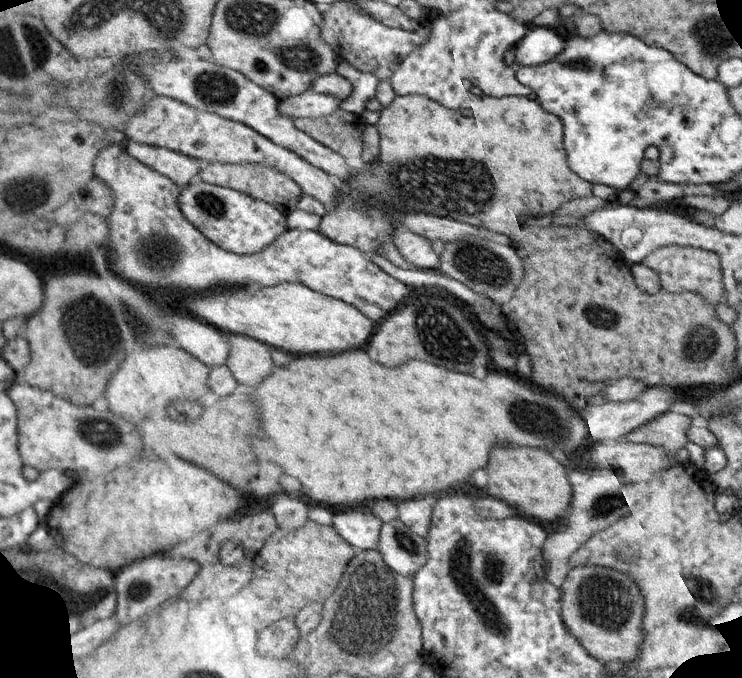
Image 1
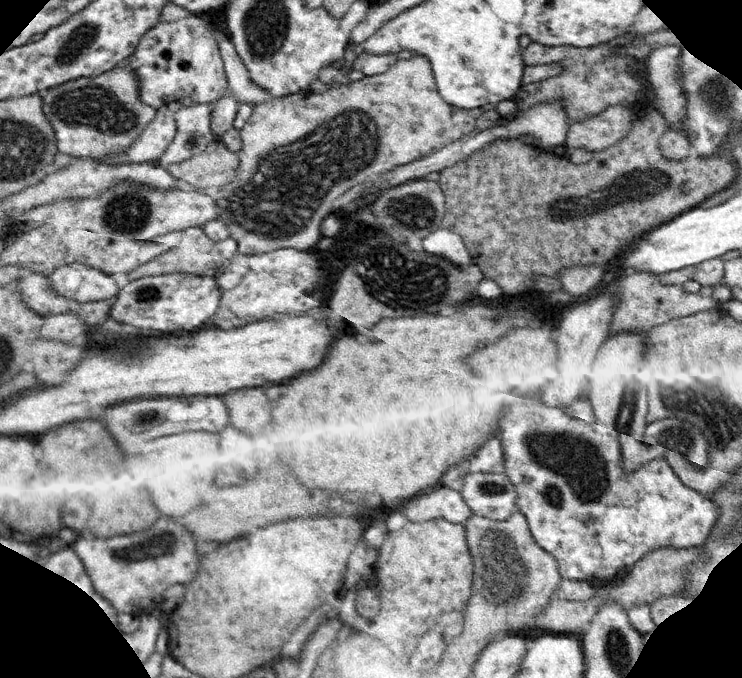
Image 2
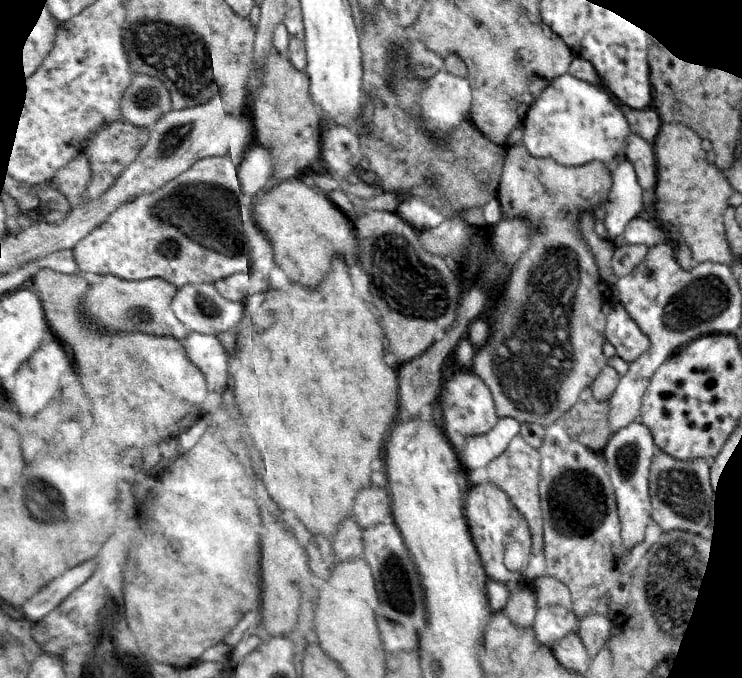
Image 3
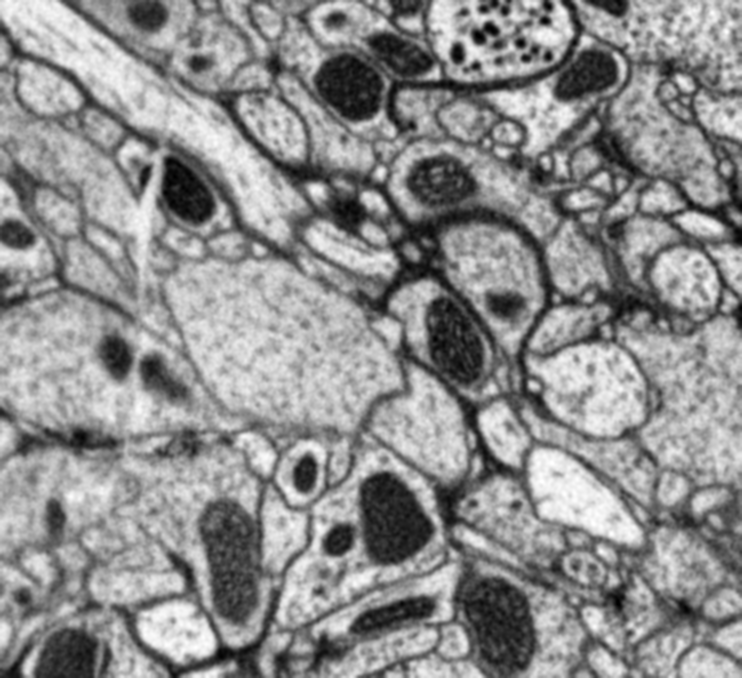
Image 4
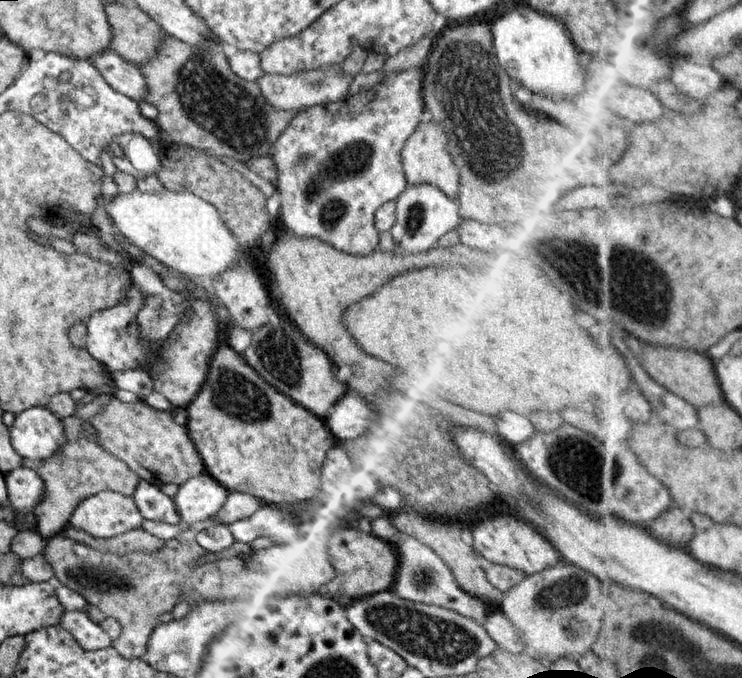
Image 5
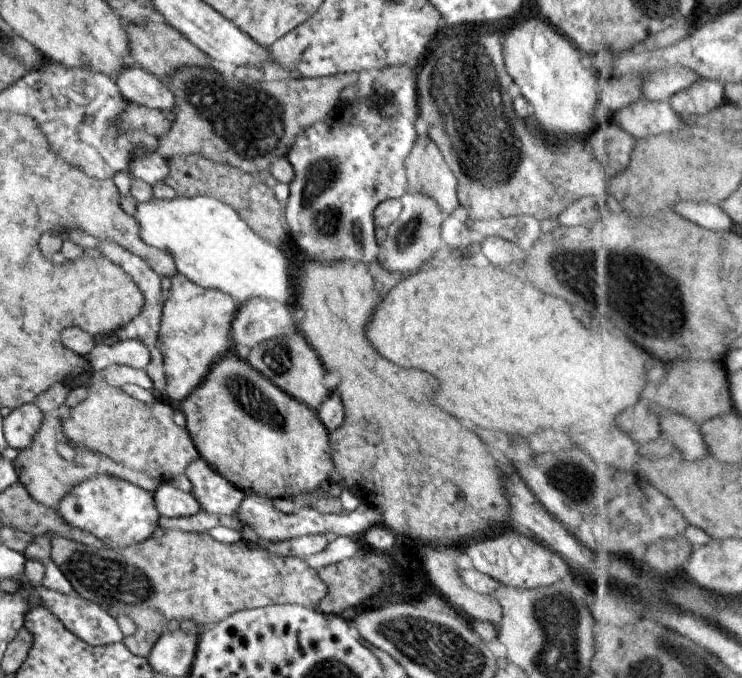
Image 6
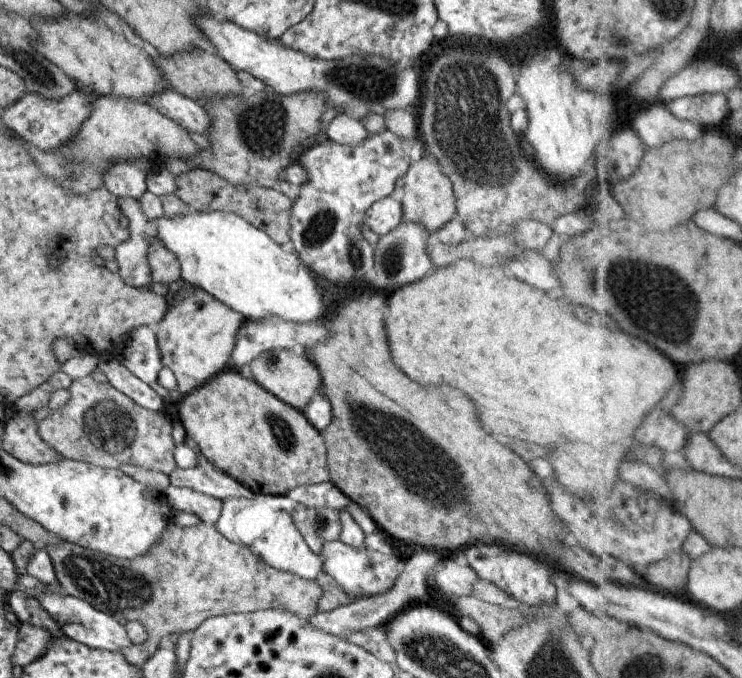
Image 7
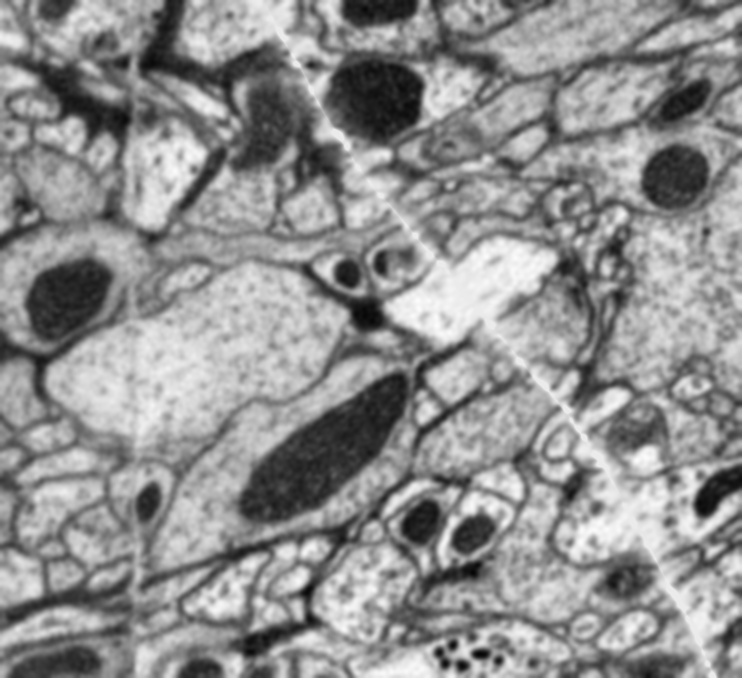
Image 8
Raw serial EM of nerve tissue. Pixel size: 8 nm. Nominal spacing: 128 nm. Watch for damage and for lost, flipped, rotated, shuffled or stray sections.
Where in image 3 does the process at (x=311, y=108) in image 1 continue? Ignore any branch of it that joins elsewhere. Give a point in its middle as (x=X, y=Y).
(x=673, y=306)

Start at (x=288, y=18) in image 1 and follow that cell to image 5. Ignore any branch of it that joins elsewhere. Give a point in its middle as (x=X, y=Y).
(x=387, y=663)

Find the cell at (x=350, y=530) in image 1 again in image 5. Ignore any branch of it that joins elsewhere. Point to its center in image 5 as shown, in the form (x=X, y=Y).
(x=488, y=237)

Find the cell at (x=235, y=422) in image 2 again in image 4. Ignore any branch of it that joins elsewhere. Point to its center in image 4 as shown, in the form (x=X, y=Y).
(x=233, y=244)

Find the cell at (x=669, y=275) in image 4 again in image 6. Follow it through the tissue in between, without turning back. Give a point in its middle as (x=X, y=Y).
(x=20, y=426)

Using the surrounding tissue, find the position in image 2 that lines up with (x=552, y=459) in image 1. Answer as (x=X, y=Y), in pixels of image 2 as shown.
(x=555, y=347)

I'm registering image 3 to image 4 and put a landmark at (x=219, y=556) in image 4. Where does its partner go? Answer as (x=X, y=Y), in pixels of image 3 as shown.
(x=106, y=345)

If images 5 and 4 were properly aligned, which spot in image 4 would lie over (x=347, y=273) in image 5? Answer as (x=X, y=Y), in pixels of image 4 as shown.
(x=383, y=413)

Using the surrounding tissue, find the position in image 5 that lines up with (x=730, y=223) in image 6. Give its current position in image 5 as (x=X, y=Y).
(x=733, y=217)

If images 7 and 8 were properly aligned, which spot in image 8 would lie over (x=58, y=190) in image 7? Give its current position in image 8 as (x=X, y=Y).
(x=687, y=197)

